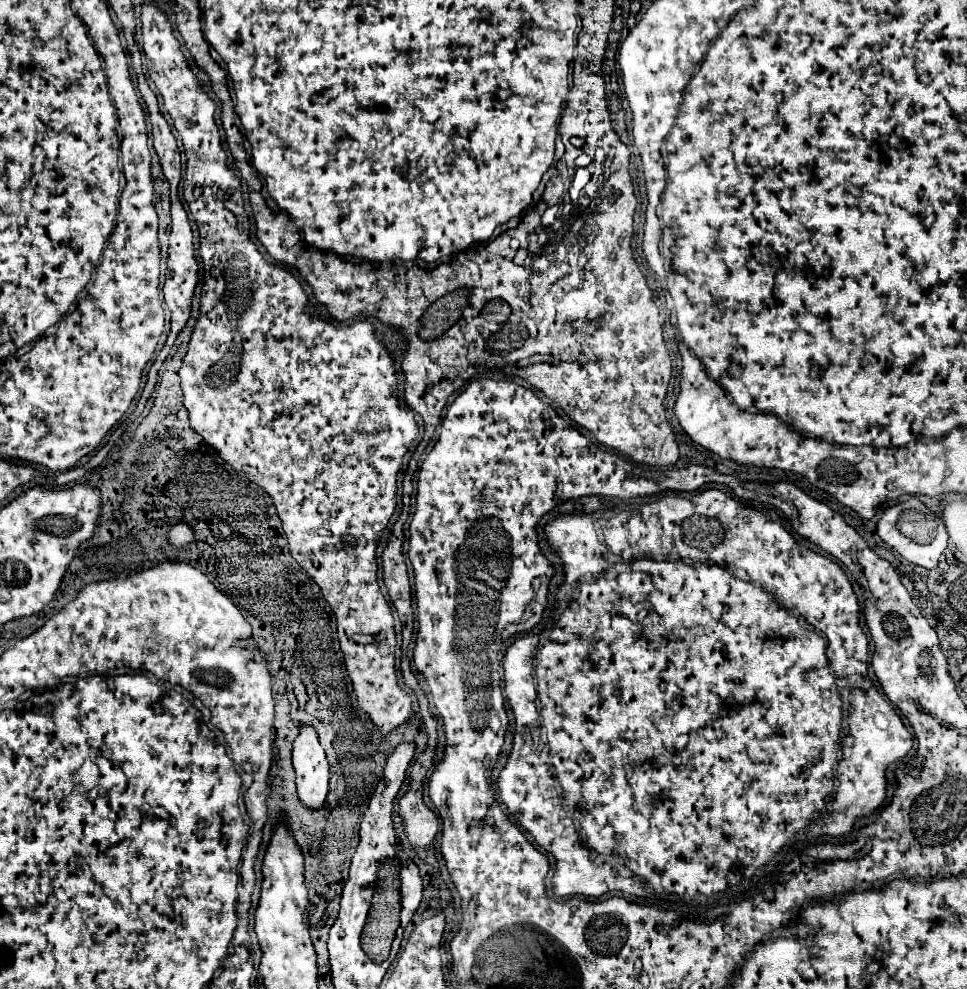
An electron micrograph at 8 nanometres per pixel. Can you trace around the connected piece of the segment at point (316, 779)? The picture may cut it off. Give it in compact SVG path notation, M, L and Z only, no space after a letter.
M301 726L293 742L293 768L301 802L309 808L319 808L329 788L329 764L313 726Z

